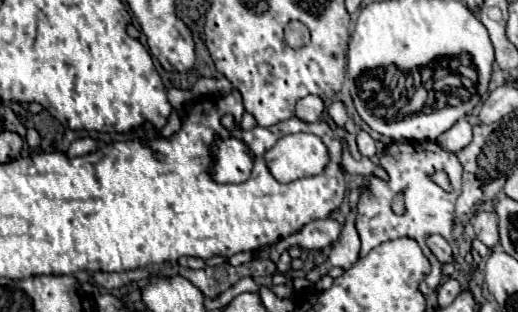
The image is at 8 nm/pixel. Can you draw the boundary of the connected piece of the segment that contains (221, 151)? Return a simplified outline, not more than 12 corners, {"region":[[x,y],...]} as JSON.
{"region":[[230,137],[214,143],[214,179],[242,183],[252,153]]}

